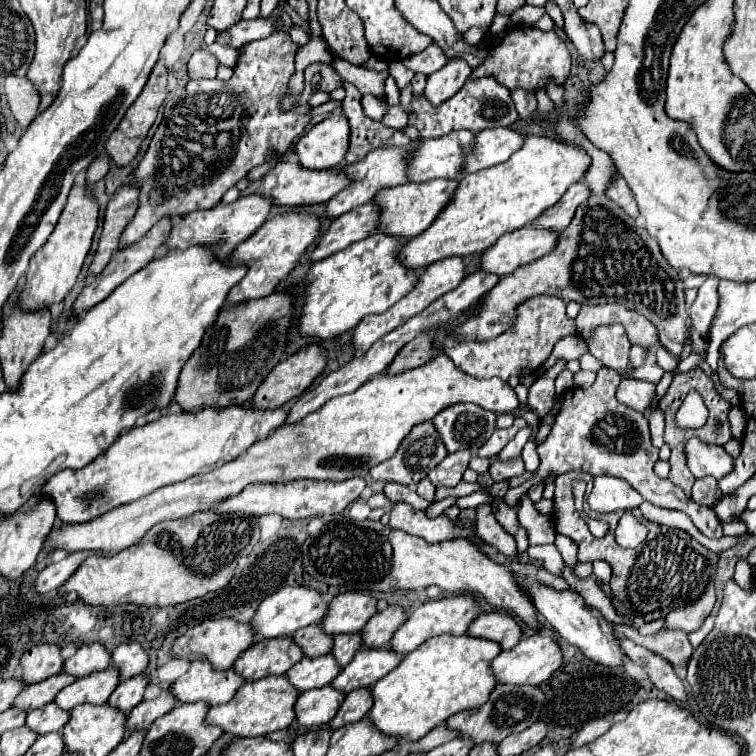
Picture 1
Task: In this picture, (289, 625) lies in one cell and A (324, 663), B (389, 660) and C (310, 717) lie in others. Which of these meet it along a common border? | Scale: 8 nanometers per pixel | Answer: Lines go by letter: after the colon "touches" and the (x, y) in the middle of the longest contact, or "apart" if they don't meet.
A: apart
B: apart
C: apart

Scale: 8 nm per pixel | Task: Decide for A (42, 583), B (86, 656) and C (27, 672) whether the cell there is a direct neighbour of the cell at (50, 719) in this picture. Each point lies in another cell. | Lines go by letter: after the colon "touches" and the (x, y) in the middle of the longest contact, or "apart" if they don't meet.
A: apart
B: apart
C: apart

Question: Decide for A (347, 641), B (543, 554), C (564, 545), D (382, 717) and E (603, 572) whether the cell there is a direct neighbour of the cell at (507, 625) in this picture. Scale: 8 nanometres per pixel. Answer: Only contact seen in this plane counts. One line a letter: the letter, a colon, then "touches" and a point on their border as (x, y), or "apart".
A: apart
B: apart
C: apart
D: touches (486, 639)
E: apart

